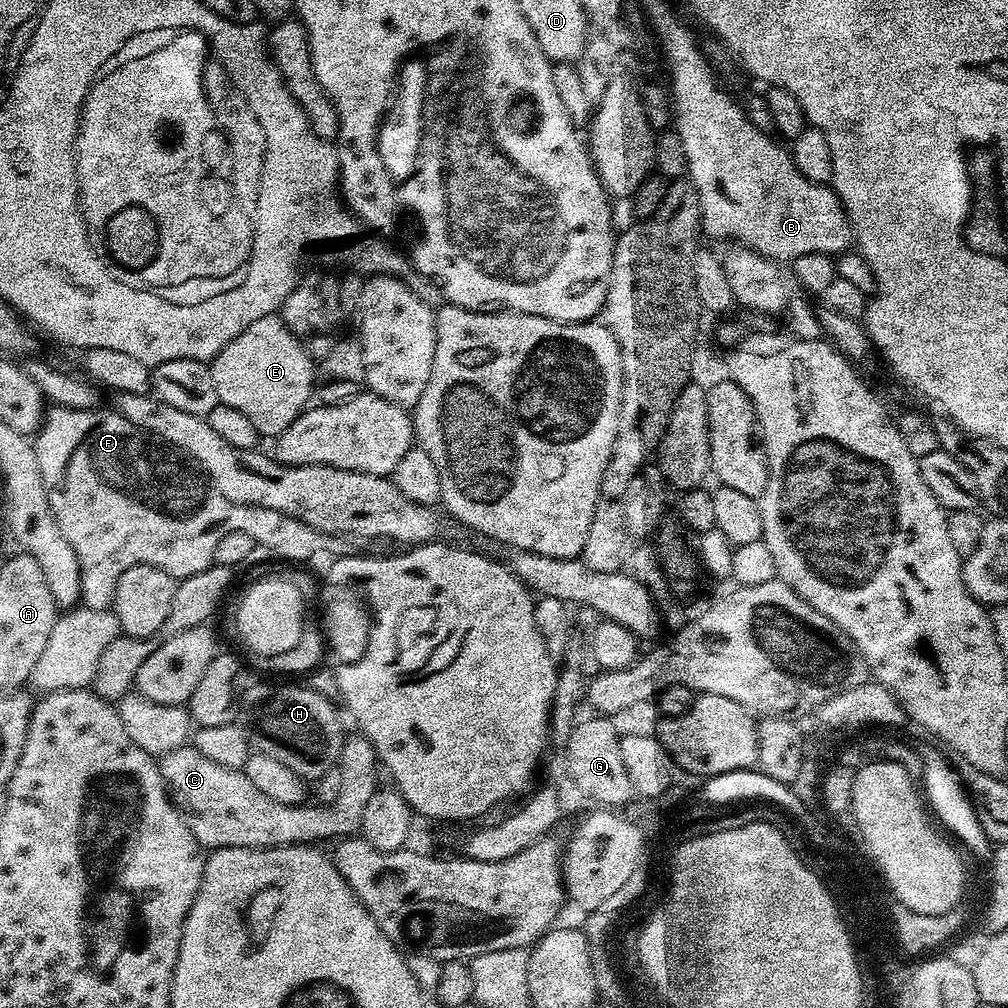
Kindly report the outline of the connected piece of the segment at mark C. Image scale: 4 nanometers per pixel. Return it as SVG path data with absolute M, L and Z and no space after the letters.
M355 735L341 743L338 767L342 773L342 790L332 804L274 802L274 798L266 798L266 794L246 778L243 770L218 766L218 762L202 758L202 754L191 746L161 755L158 763L172 803L180 809L197 844L205 849L279 848L281 844L312 846L320 842L316 840L355 837L360 831L366 802L370 802L370 794L376 792L376 751L367 736Z

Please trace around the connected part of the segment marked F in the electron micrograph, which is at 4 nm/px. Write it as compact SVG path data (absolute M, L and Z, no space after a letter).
M49 407L44 413L44 422L40 426L40 431L35 433L34 436L38 470L42 474L42 486L46 490L46 498L50 502L54 522L58 522L58 530L62 530L66 542L70 542L70 546L74 549L74 554L78 554L78 566L80 567L80 577L82 578L80 604L90 610L106 610L113 607L116 599L118 578L122 578L122 574L126 574L126 570L130 570L130 566L149 564L155 568L166 570L166 574L177 578L193 576L212 567L214 546L218 546L218 538L222 538L222 534L226 534L230 530L252 532L256 524L255 518L248 516L252 515L249 509L243 504L235 504L226 498L222 498L222 494L218 494L218 490L208 479L208 475L182 450L178 450L174 446L167 444L165 440L160 440L157 436L152 436L138 426L126 422L126 418L122 418L119 412L115 410L104 411L100 408L70 410L69 408Z

